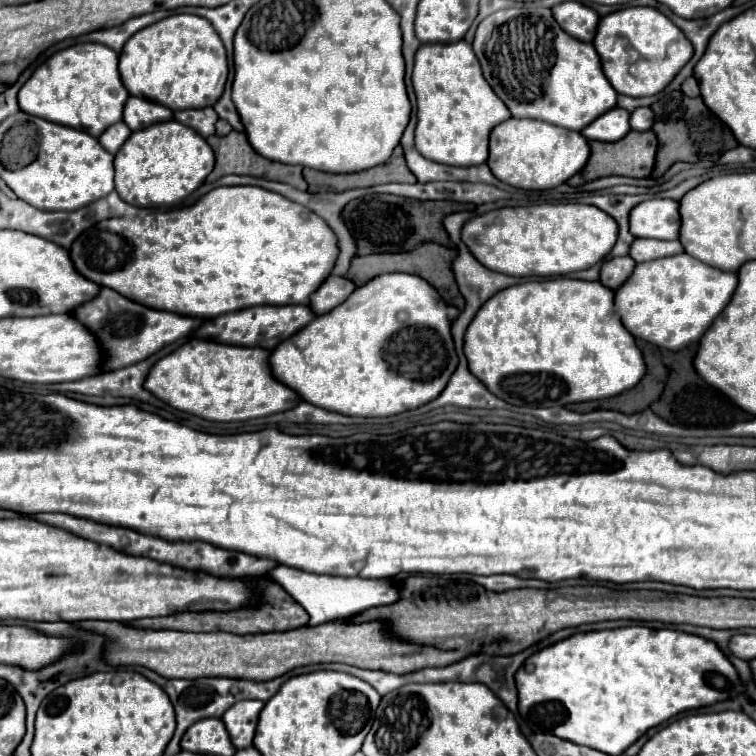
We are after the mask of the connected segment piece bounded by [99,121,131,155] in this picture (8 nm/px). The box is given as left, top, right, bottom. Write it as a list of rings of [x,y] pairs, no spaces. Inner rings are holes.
[[[123,121],[111,125],[101,137],[99,137],[99,143],[109,151],[109,153],[117,153],[119,147],[127,141],[127,137],[131,135],[131,129],[127,129],[127,125]]]

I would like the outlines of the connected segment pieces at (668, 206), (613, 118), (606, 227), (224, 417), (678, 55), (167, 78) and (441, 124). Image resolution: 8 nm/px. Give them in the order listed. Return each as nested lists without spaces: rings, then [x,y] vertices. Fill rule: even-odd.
[[[649,199],[637,205],[629,217],[633,237],[677,239],[679,237],[679,203],[673,199]]]
[[[613,107],[601,117],[597,117],[591,125],[587,125],[581,135],[587,139],[597,139],[597,141],[619,141],[631,131],[629,125],[629,111],[621,107]]]
[[[527,205],[501,207],[463,225],[463,243],[487,269],[513,277],[561,275],[599,263],[617,241],[617,225],[591,205]]]
[[[197,337],[189,339],[185,345],[181,345],[171,355],[159,359],[149,369],[143,387],[149,393],[153,393],[157,399],[161,399],[163,403],[167,403],[167,405],[171,405],[179,411],[193,413],[201,419],[209,419],[209,421],[219,423],[265,417],[265,415],[273,415],[273,413],[279,413],[279,411],[293,409],[297,403],[301,403],[301,399],[295,391],[291,391],[289,387],[285,387],[283,383],[273,379],[273,375],[269,371],[269,351],[267,349],[223,345],[223,343],[197,339]]]
[[[625,7],[601,17],[593,45],[613,89],[629,97],[649,97],[663,91],[693,55],[683,31],[653,7]]]
[[[169,15],[131,35],[119,55],[119,73],[125,89],[173,111],[211,107],[227,81],[227,55],[209,21],[197,15]]]
[[[465,39],[457,43],[421,45],[415,53],[413,89],[417,95],[417,151],[445,165],[469,167],[485,163],[491,129],[511,117],[511,113],[507,113],[503,101],[487,85],[471,45]]]

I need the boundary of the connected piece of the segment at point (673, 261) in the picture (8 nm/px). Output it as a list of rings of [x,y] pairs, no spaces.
[[[681,253],[635,265],[629,279],[615,289],[615,309],[625,329],[647,343],[679,351],[697,343],[713,319],[725,309],[737,285],[737,275],[715,269]]]

